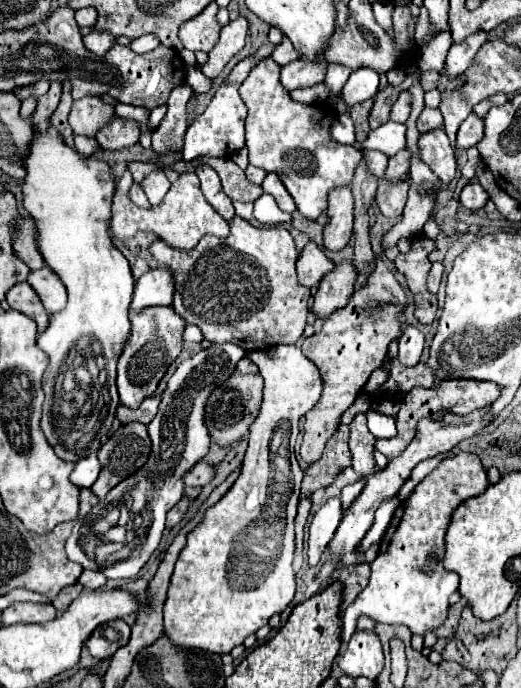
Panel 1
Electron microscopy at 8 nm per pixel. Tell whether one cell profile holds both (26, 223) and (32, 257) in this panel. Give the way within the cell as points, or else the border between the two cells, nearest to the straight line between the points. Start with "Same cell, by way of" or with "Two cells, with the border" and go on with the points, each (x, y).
Same cell, by way of (28, 240)

